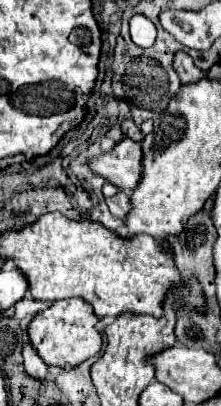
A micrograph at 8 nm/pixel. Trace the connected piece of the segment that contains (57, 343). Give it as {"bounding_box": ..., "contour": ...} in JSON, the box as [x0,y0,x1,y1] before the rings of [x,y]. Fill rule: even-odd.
{"bounding_box":[29,298,103,366],"contour":[[[83,298],[57,300],[51,308],[39,312],[33,318],[29,324],[29,340],[47,366],[77,366],[83,360],[95,356],[103,346],[101,334],[95,328],[97,322],[99,318]]]}

